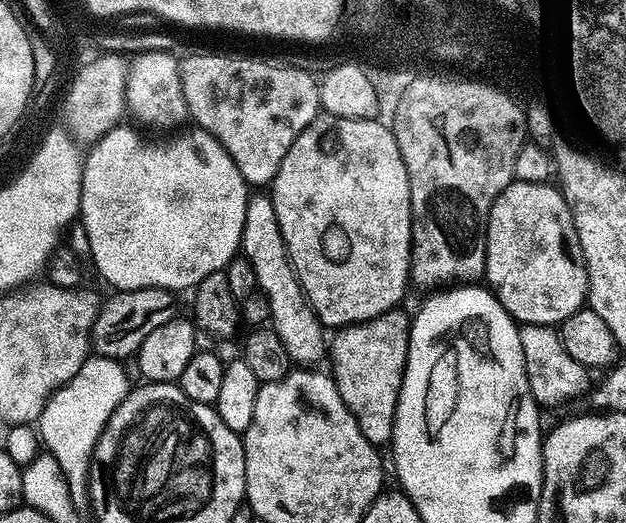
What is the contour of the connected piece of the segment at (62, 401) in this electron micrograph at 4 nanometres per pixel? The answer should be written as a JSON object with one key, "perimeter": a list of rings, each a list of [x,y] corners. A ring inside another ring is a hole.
{"perimeter":[[[91,356],[76,371],[76,375],[67,385],[59,387],[48,404],[44,407],[40,418],[40,441],[45,452],[52,454],[56,463],[60,463],[60,471],[64,471],[64,479],[68,479],[70,494],[75,503],[82,503],[88,497],[88,476],[90,466],[90,456],[94,454],[96,443],[116,407],[126,398],[130,392],[132,384],[124,375],[123,366],[113,357]]]}

